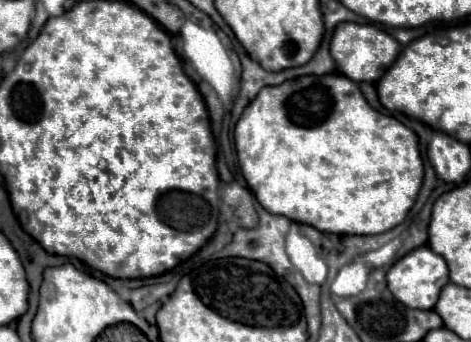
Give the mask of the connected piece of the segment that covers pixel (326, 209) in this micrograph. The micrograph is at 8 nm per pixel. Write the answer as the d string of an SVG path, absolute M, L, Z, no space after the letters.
M329 73L329 75L307 75L307 77L297 77L291 81L285 81L281 85L275 87L265 87L261 89L261 93L255 97L253 103L249 103L241 115L241 119L237 121L235 127L235 149L237 149L237 159L243 171L243 177L247 179L251 191L255 193L257 201L273 215L285 215L291 221L297 223L305 223L315 227L317 231L323 233L337 233L337 235L377 235L377 233L385 233L393 227L397 227L399 223L405 221L409 209L413 207L417 193L421 189L423 183L423 161L419 155L419 145L417 145L417 135L407 129L403 123L399 123L395 117L383 115L379 111L375 111L373 107L369 107L369 103L365 101L359 85L355 81L349 81L345 75L341 73Z

